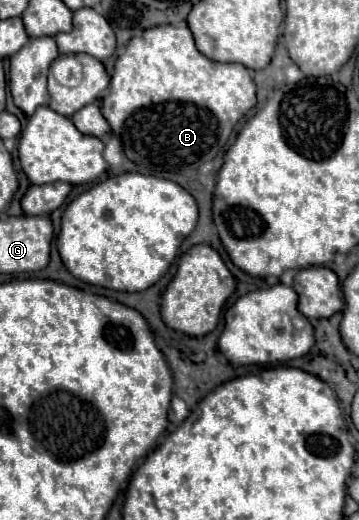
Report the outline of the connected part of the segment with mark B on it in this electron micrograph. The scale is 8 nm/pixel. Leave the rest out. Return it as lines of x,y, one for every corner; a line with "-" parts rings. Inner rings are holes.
159,25
159,27
151,27
147,31
143,31
139,37
131,39
131,43
127,43
125,47
125,53
115,61
115,73
111,77
111,83
109,83
109,95
103,97
103,117
107,119
107,123
111,125
111,131
113,135
117,135
123,143
123,151
125,155
141,165
141,167
147,167
147,169
153,169
153,171
161,171
161,173
185,173
185,171
195,171
199,169
203,163
211,161
219,151
221,147
227,143
235,123
255,105
255,83
247,71
247,67
243,67
241,63
217,63
217,61
211,61
209,57
205,57
197,47
195,47
195,41
193,41
193,35
189,31
189,27
173,27
173,25

